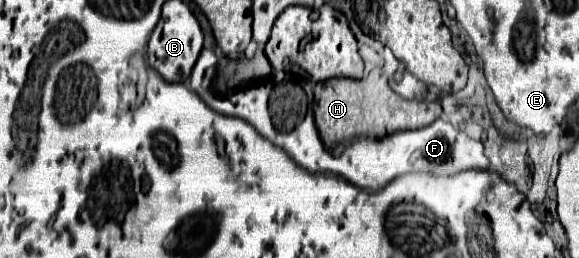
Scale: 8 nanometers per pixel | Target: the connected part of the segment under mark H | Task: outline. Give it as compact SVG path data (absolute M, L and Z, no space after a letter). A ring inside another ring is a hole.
M369 74L363 80L351 78L335 78L325 80L315 86L313 98L313 112L319 136L327 148L337 142L353 140L359 136L365 138L385 138L397 130L413 130L429 126L441 114L441 106L437 102L419 102L419 100L405 100L395 94L387 80L377 74Z

